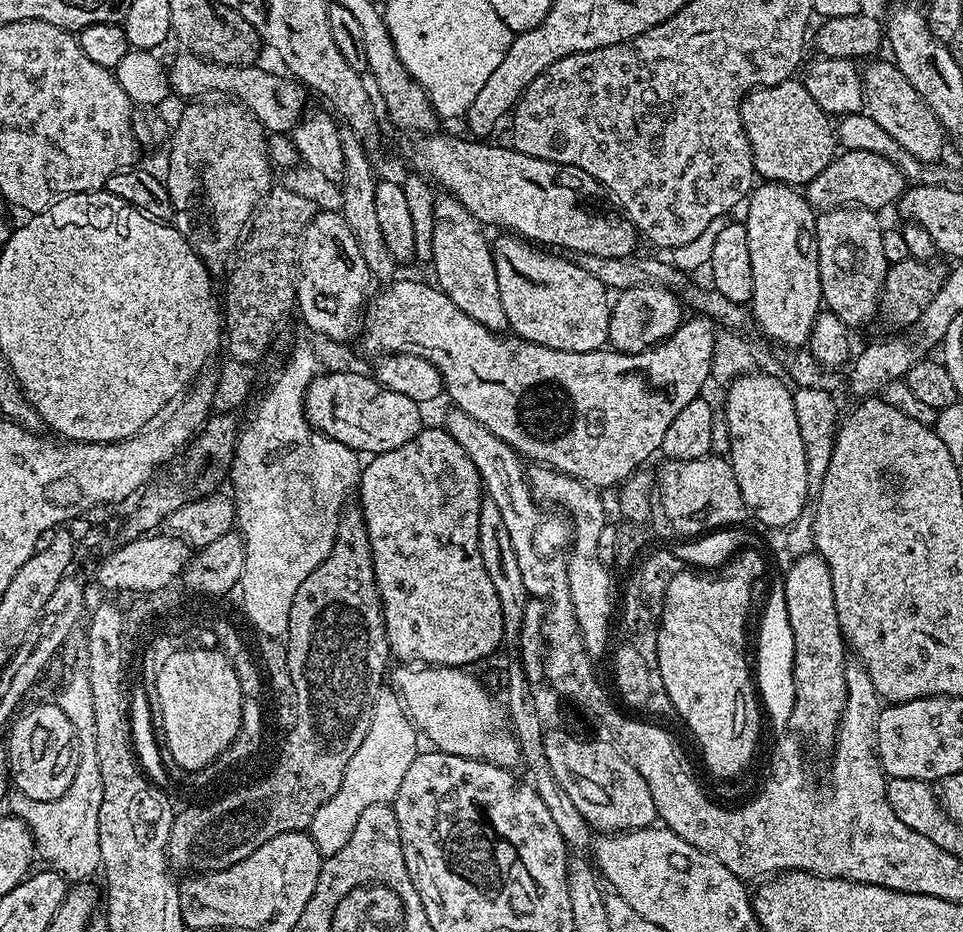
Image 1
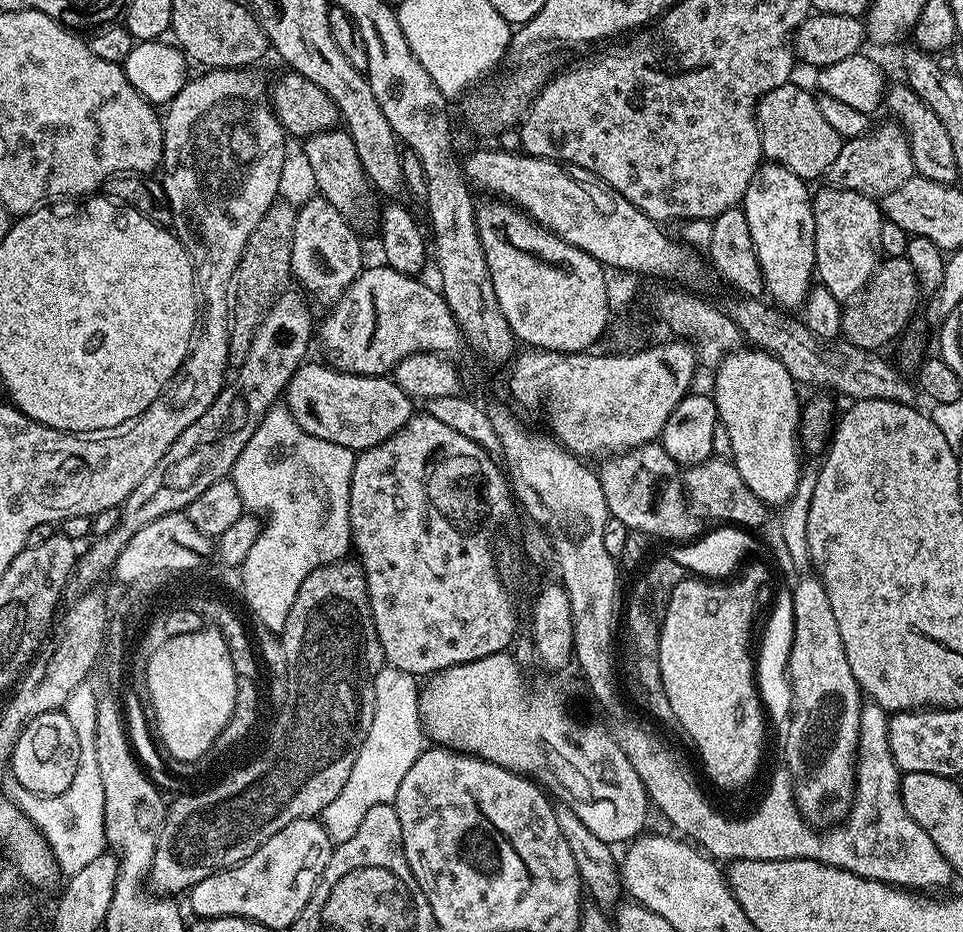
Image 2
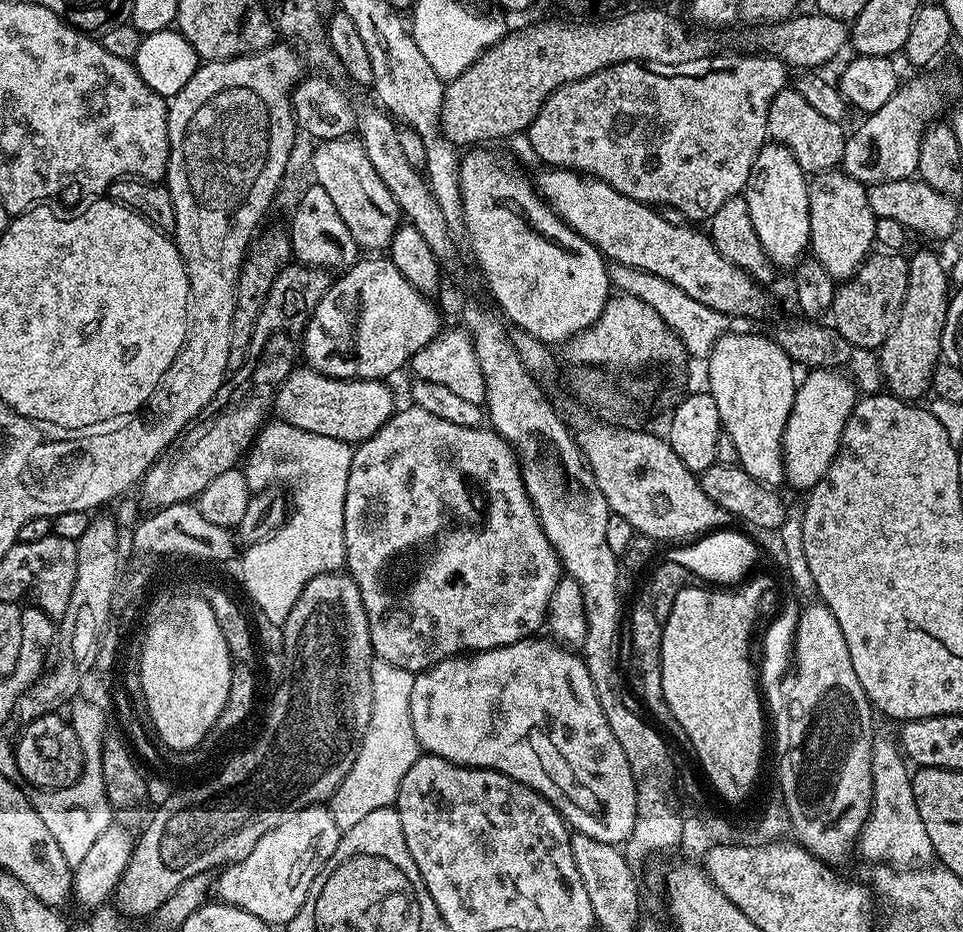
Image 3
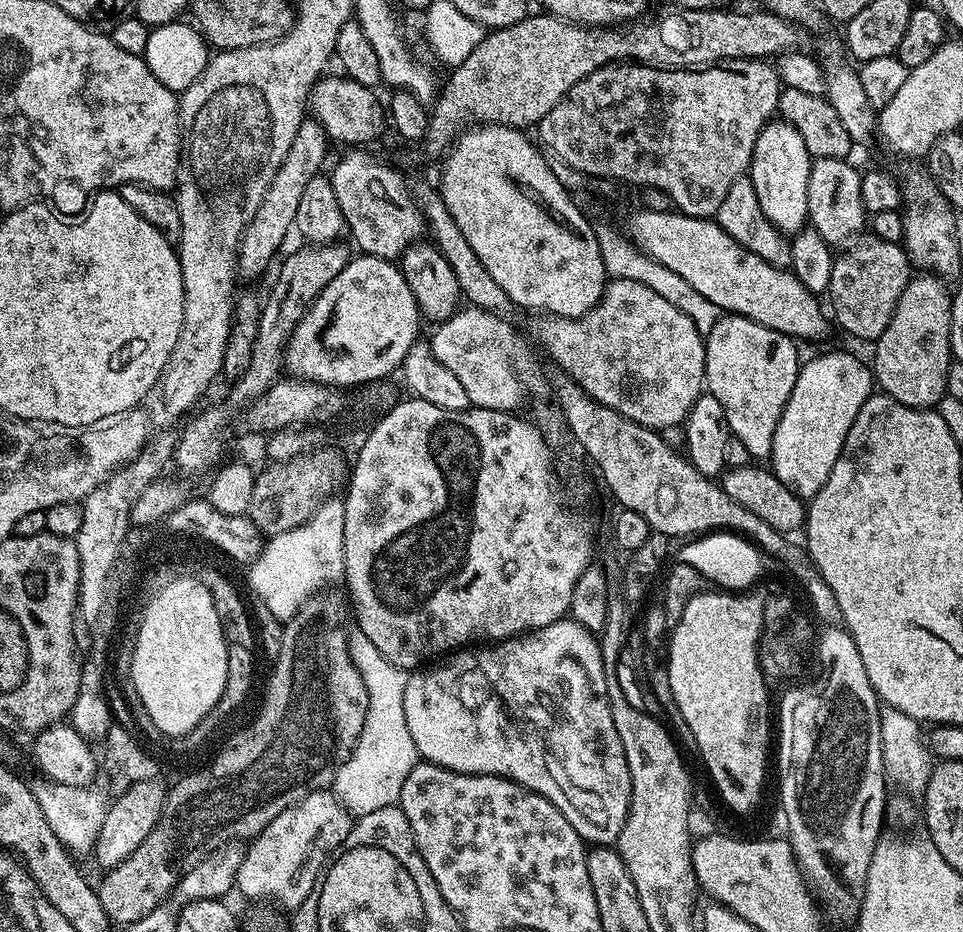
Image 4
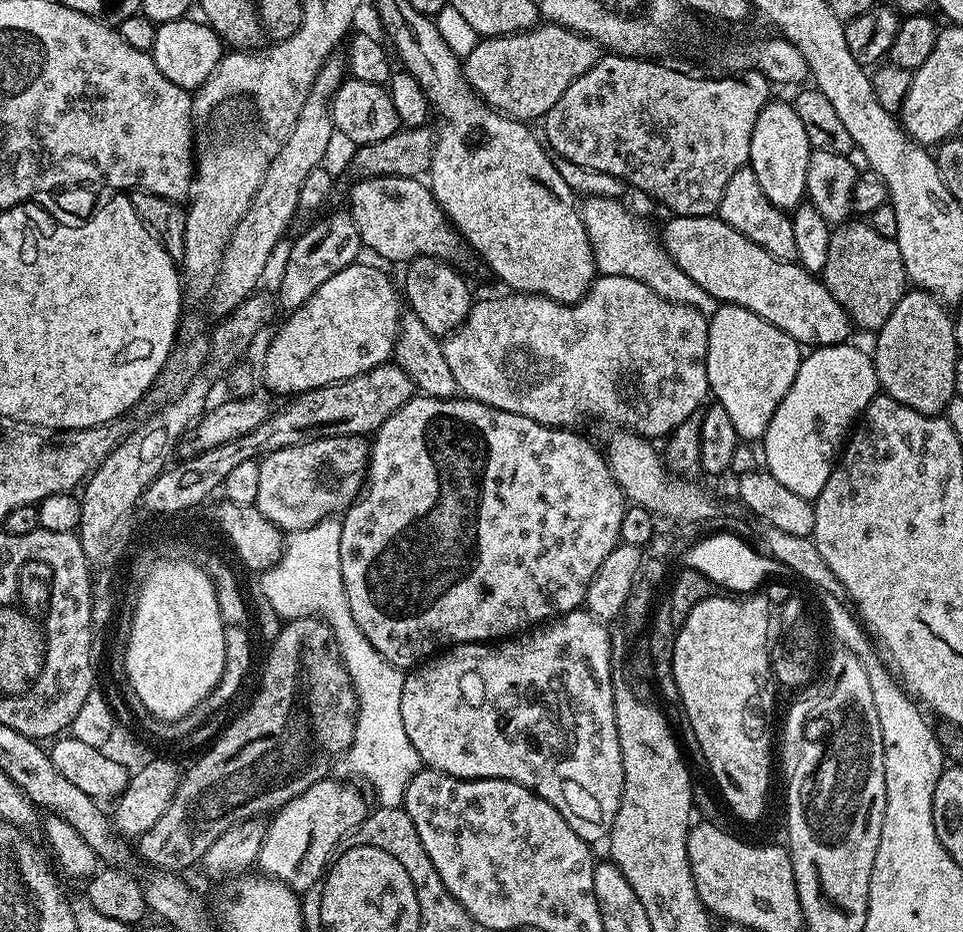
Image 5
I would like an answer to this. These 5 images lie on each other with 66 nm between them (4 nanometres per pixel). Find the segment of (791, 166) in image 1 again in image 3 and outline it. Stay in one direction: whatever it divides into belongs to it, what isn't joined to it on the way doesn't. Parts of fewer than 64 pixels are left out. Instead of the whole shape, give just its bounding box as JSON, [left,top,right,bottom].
[768,86,846,174]

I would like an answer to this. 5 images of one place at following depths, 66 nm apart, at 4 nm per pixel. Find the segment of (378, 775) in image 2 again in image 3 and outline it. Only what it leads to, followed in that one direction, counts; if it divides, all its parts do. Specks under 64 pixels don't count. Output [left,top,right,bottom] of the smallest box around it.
[330,658,422,833]

